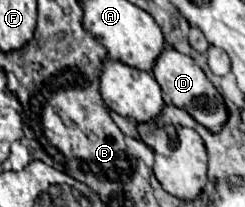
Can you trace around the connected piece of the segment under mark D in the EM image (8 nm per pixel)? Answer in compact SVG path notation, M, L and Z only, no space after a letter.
M167 46L161 52L161 56L157 58L157 62L155 62L153 76L159 82L165 100L169 100L171 104L175 104L177 108L183 108L193 120L197 120L201 126L205 126L213 134L223 128L223 124L229 118L227 106L225 106L221 94L217 92L217 88L209 82L209 78L205 76L205 72L197 66L197 62L191 56L185 56L181 52L177 52L175 48Z

